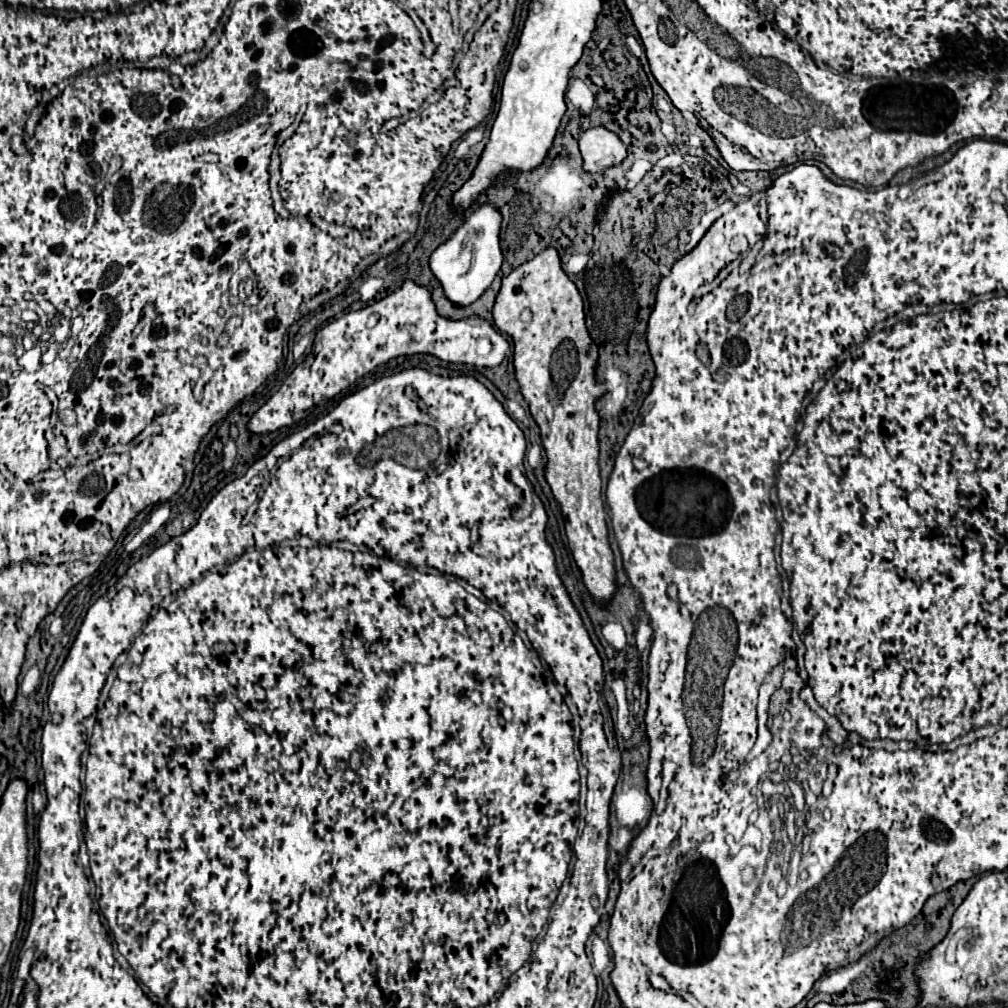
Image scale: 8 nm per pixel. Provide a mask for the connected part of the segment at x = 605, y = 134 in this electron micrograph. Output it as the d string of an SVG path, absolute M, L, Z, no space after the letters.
M604 126L588 128L580 134L580 152L586 172L602 172L626 158L626 146L622 140Z

